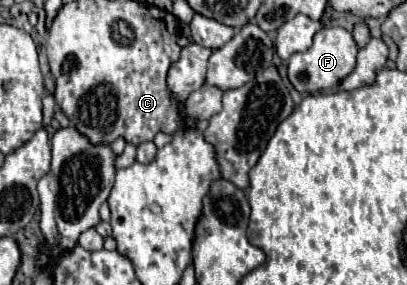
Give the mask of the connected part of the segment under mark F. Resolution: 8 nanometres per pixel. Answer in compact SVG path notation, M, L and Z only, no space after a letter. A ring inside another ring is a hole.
M340 26L322 28L320 32L314 34L314 42L306 52L294 54L288 60L288 78L300 94L330 90L330 88L338 86L354 70L356 54L358 54L358 46L348 30L344 30Z

